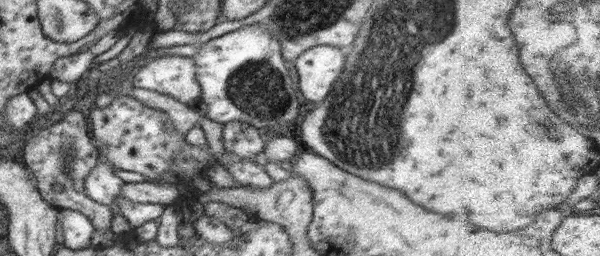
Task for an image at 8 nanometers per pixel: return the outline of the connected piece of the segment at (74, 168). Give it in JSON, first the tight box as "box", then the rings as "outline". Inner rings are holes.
{"box":[22,107,117,231],"outline":[[[69,107],[61,113],[57,123],[49,128],[42,128],[36,131],[36,135],[28,137],[29,140],[22,147],[22,157],[47,202],[57,209],[68,208],[83,213],[92,222],[94,230],[104,231],[110,229],[117,210],[114,206],[102,205],[86,195],[85,179],[99,158],[99,151],[90,142],[86,126],[84,114],[78,108],[74,108],[73,111]]]}

